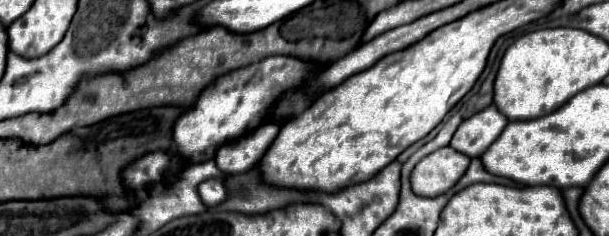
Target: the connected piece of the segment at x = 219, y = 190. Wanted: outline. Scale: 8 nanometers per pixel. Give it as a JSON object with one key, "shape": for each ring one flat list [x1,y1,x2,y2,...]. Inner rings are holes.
{"shape":[[207,179,207,181,203,181,197,187,197,193,199,193,199,197,201,197,205,207,215,207,215,205,219,205,227,197,223,179]]}

